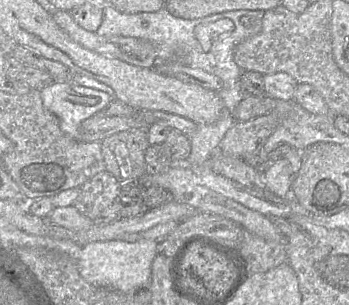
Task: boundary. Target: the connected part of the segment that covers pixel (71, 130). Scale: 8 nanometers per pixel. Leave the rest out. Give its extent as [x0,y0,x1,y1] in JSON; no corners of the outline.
[40,81,112,140]

